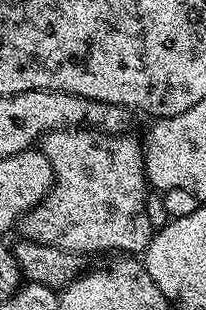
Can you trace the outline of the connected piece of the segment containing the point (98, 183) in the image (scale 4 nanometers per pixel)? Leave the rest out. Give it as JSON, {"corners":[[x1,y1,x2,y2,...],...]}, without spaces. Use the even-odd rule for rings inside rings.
{"corners":[[87,127,55,129,40,138,38,148,50,159,54,184,42,200,18,222,19,236,26,241,46,243,71,253,89,255,120,249,124,255,140,255,152,242,153,228,146,211,150,186,144,176,144,146,139,136,101,133]]}

